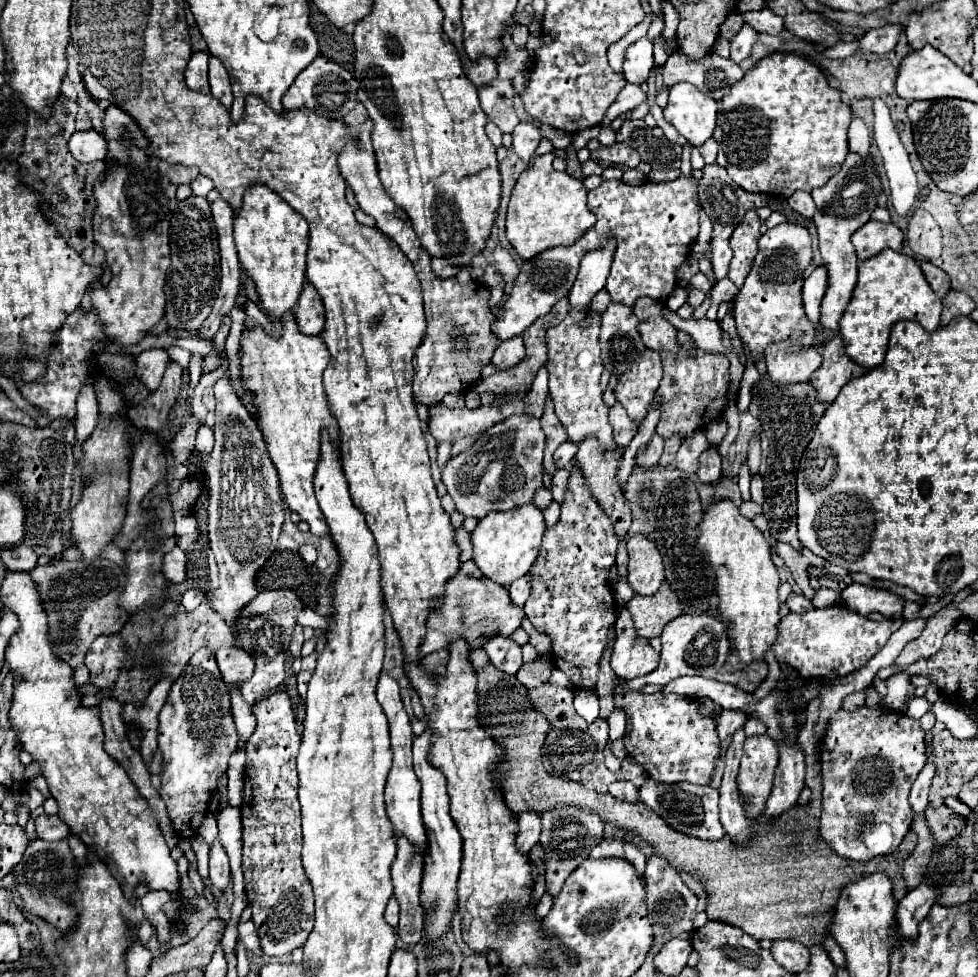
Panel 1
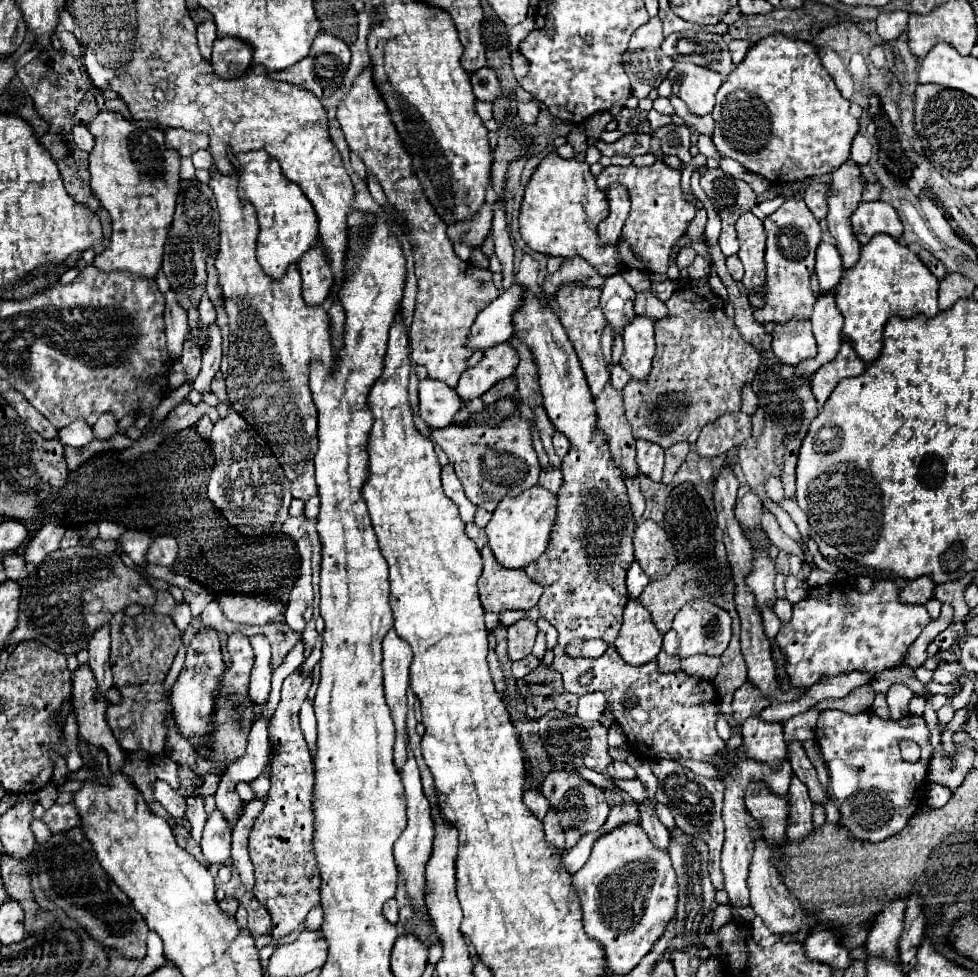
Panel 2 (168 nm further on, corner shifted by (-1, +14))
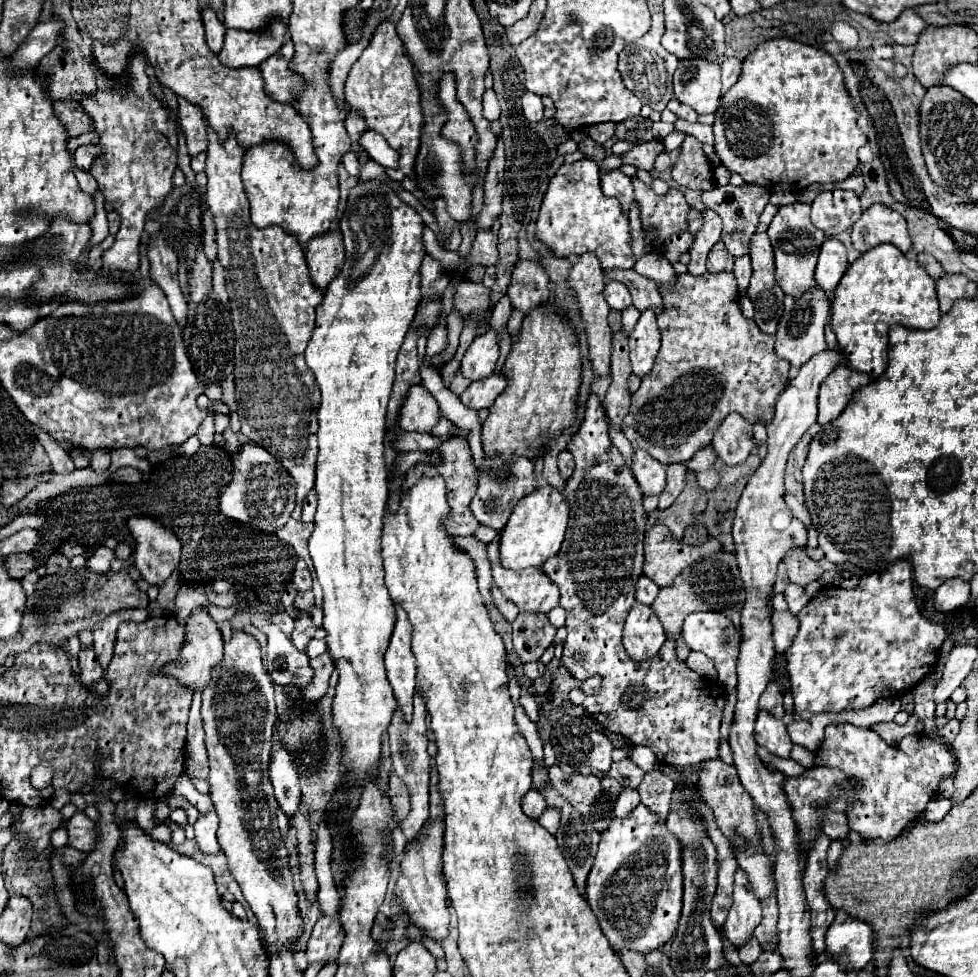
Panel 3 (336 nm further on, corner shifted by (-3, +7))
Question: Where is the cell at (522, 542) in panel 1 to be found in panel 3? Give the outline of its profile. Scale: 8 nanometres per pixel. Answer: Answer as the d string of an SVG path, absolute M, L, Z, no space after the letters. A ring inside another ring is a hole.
M541 487L535 489L531 495L521 499L517 507L513 509L513 515L509 517L509 523L505 525L505 531L501 531L501 563L509 569L527 569L527 567L541 567L549 557L557 555L565 529L569 521L569 505L561 491L553 487Z

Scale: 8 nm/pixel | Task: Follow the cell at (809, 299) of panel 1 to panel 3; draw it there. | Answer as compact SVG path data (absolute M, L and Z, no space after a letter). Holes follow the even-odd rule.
M835 237L825 239L825 243L821 247L821 253L819 253L817 269L815 269L817 285L825 293L833 293L837 283L845 275L847 267L849 267L849 263L847 263L847 255L845 255L843 243L837 241Z

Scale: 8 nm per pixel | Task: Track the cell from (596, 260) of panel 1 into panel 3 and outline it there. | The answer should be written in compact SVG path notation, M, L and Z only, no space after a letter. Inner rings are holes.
M611 169L601 173L601 189L607 197L617 197L625 211L629 211L633 201L633 183L621 169Z

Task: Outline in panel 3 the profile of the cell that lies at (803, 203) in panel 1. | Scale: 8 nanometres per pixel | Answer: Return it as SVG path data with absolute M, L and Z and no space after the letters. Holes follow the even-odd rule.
M823 191L811 205L811 223L827 237L833 237L849 229L861 213L859 197L853 191Z

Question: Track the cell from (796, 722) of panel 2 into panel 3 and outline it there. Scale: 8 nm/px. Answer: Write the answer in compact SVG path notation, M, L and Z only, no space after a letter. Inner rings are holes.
M741 869L735 871L735 889L733 889L733 907L723 927L725 939L731 947L739 949L753 937L755 927L761 921L761 901L753 895L749 881Z

